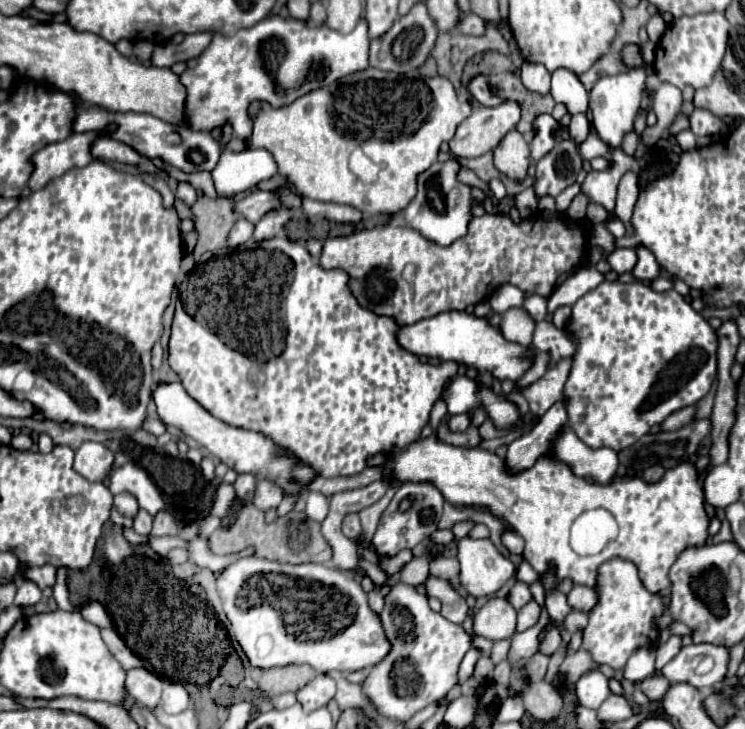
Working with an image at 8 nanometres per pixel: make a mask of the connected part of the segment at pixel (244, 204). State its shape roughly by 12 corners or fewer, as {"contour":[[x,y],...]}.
{"contour":[[253,190],[233,210],[249,222],[279,206],[275,192]]}

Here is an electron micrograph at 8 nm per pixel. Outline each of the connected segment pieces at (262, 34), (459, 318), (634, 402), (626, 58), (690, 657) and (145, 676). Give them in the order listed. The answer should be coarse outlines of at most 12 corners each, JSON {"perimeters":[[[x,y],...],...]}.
{"perimeters":[[[267,16],[217,32],[179,82],[183,122],[249,138],[287,106],[369,66],[349,34]],[[441,312],[401,326],[411,354],[455,360],[499,380],[523,376],[531,348],[485,318]],[[607,282],[571,306],[563,402],[619,450],[717,376],[675,290]],[[625,44],[619,58],[627,68],[643,64],[639,44]],[[689,644],[659,674],[669,682],[715,686],[729,650]],[[143,666],[127,670],[125,690],[145,708],[161,700],[161,680]]]}

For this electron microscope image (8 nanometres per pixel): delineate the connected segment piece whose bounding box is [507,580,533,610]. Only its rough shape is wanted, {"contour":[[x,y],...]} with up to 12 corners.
{"contour":[[525,582],[509,590],[509,602],[519,610],[533,596]]}

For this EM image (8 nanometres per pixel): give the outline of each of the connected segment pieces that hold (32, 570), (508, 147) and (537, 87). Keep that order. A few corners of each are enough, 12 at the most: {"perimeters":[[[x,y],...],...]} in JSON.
{"perimeters":[[[29,566],[29,580],[41,590],[55,586],[57,570],[53,566]],[[509,130],[495,152],[495,168],[523,180],[529,144]],[[525,62],[521,82],[527,90],[547,94],[551,74],[541,64]]]}

